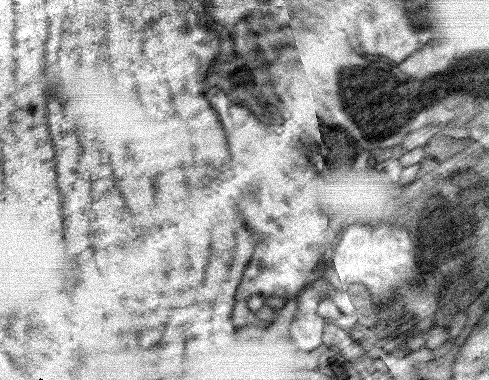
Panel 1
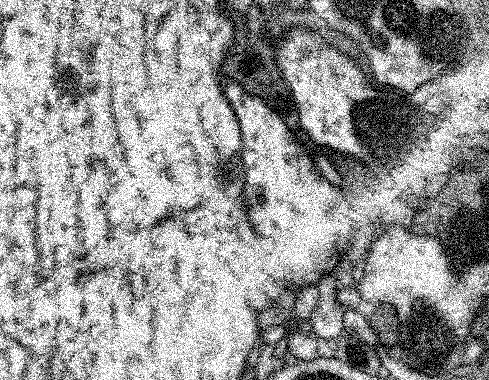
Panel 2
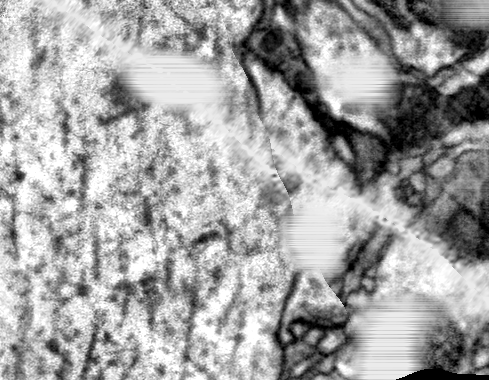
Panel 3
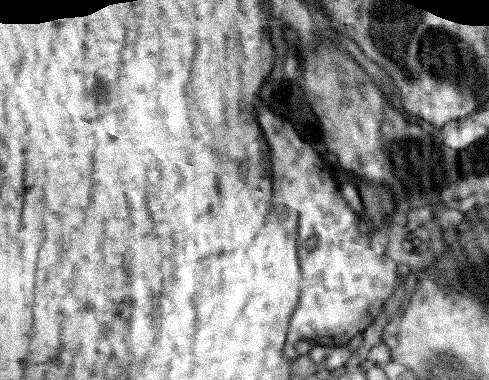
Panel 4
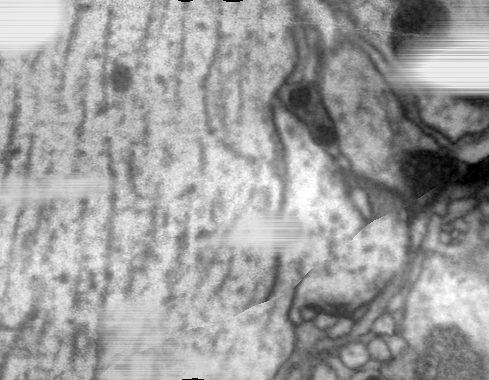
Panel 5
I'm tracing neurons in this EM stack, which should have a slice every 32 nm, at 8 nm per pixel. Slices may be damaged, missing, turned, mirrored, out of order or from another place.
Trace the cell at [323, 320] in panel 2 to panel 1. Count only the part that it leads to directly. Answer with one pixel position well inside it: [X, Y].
[307, 330]

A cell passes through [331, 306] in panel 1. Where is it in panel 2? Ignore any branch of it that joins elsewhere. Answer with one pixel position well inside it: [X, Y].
[350, 297]

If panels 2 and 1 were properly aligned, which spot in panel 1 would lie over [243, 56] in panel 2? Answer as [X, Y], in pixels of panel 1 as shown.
[231, 67]

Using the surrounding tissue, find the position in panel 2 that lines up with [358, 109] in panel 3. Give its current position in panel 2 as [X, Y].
[340, 129]

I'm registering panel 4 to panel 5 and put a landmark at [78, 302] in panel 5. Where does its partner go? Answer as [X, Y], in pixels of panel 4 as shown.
[105, 332]

